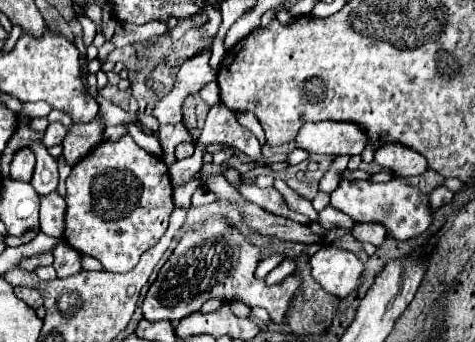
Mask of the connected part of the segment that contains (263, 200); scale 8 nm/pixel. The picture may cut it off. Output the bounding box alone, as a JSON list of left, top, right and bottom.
[224,169,311,225]

